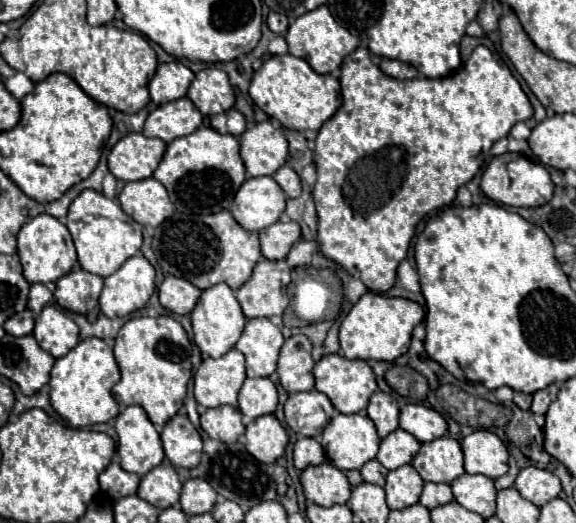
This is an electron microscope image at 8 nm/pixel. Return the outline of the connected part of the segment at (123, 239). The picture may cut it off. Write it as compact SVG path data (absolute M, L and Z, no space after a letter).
M83 190L71 202L67 212L67 228L73 236L81 268L103 278L113 274L127 258L135 256L141 248L143 226L137 224L131 216L127 216L115 200L109 200L97 190Z

